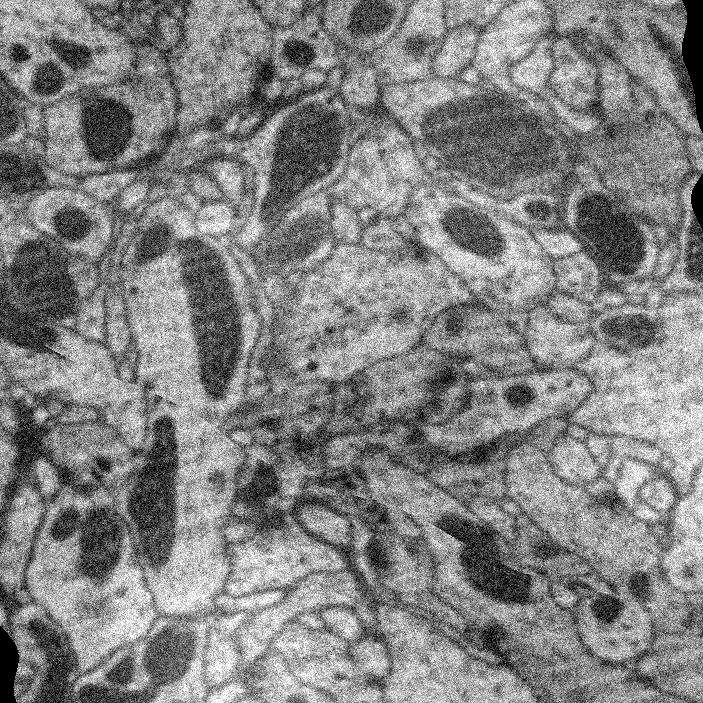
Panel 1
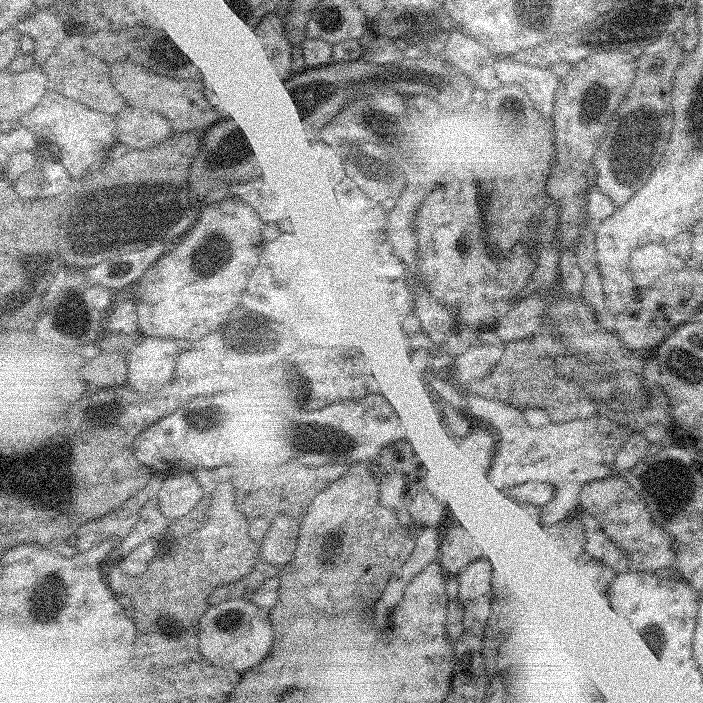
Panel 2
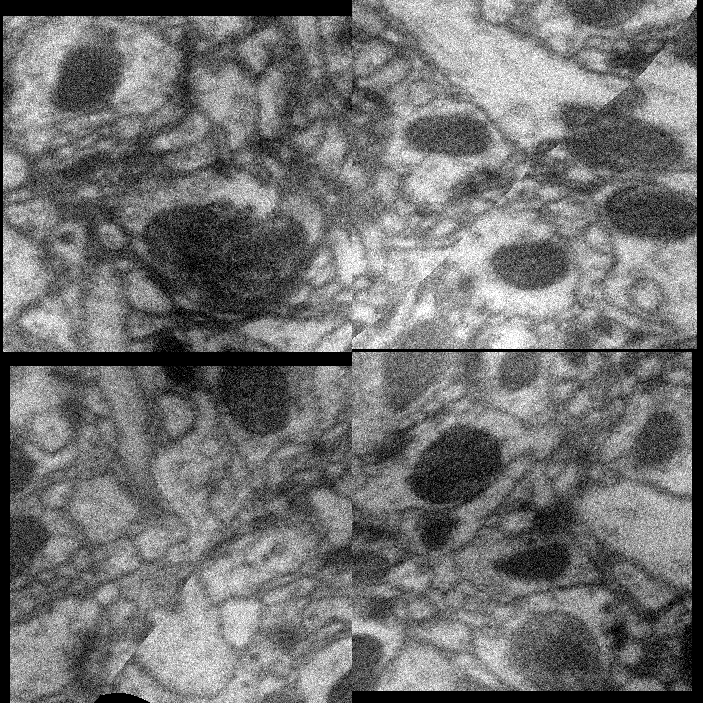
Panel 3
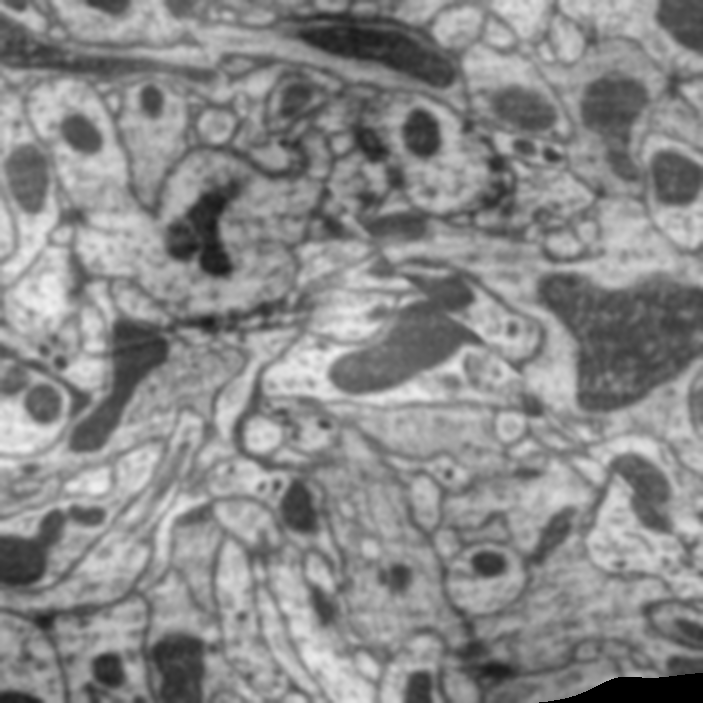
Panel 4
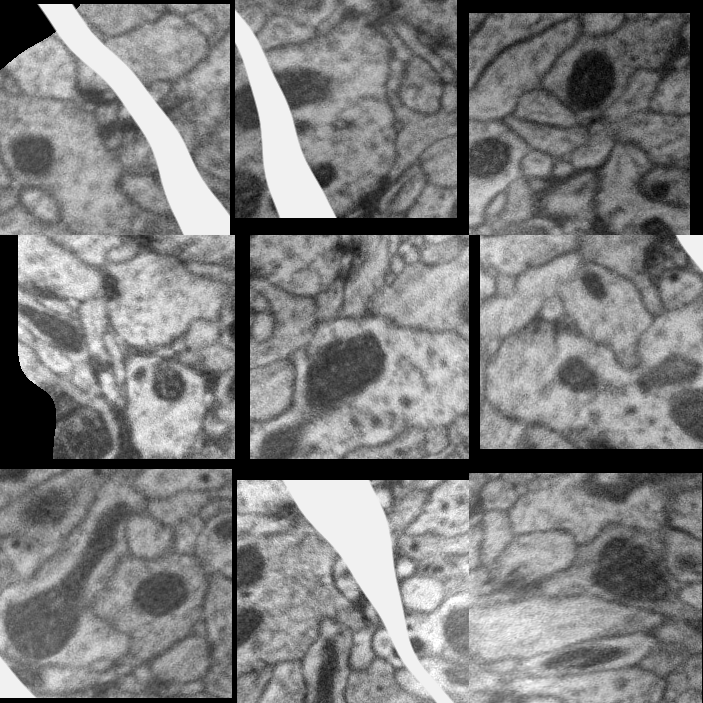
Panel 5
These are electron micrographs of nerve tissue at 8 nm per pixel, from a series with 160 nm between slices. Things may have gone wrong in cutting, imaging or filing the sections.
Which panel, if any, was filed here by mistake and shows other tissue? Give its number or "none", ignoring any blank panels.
3

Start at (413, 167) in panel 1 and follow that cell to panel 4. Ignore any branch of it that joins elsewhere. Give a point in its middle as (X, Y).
(338, 115)

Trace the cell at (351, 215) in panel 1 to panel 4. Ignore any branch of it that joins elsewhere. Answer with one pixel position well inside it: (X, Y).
(316, 168)

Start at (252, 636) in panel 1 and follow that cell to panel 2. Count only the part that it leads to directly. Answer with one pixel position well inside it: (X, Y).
(460, 545)

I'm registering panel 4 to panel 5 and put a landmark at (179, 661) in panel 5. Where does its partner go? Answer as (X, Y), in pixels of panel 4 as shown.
(375, 650)

